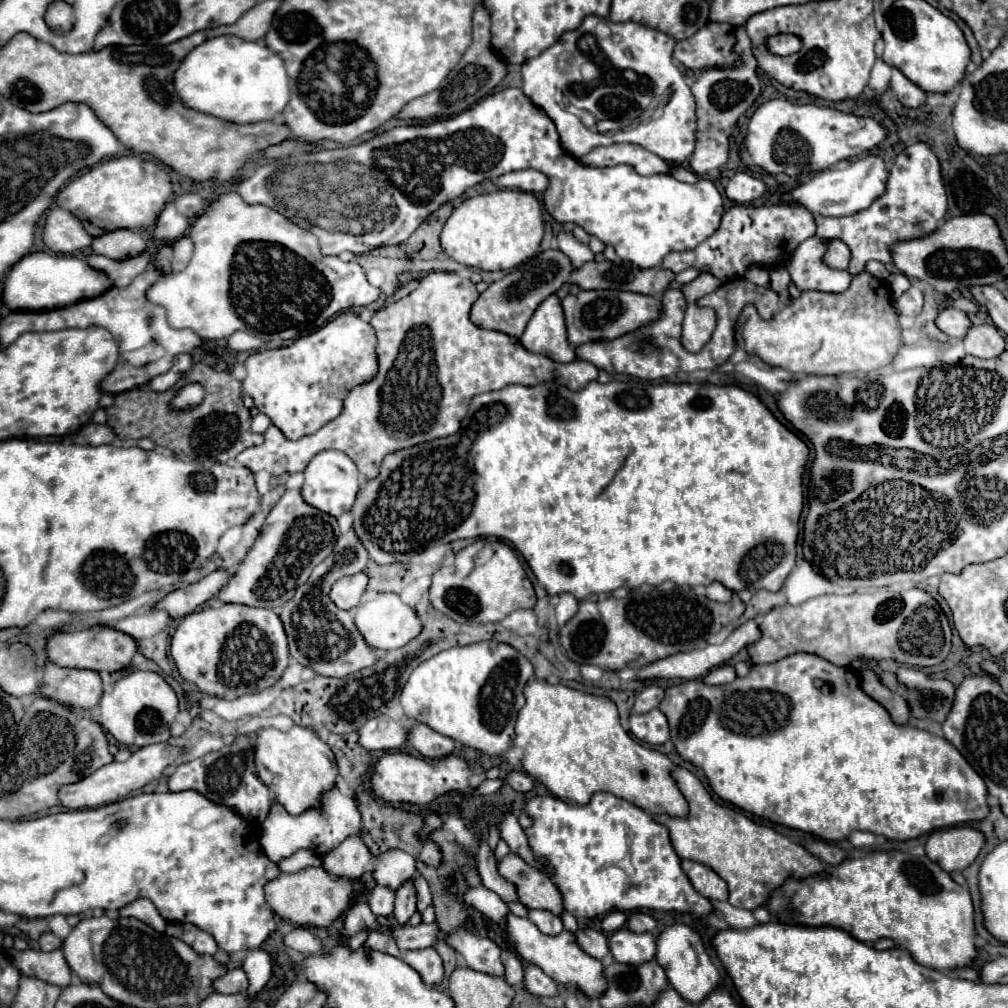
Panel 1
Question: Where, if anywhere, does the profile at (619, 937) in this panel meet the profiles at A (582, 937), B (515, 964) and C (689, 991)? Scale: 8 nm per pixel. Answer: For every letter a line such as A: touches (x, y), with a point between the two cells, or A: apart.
A: touches (608, 943)
B: apart
C: touches (655, 946)

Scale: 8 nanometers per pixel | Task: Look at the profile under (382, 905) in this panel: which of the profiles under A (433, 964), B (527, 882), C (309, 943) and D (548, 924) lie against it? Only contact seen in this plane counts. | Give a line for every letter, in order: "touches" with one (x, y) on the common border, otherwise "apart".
A: apart
B: apart
C: apart
D: apart

